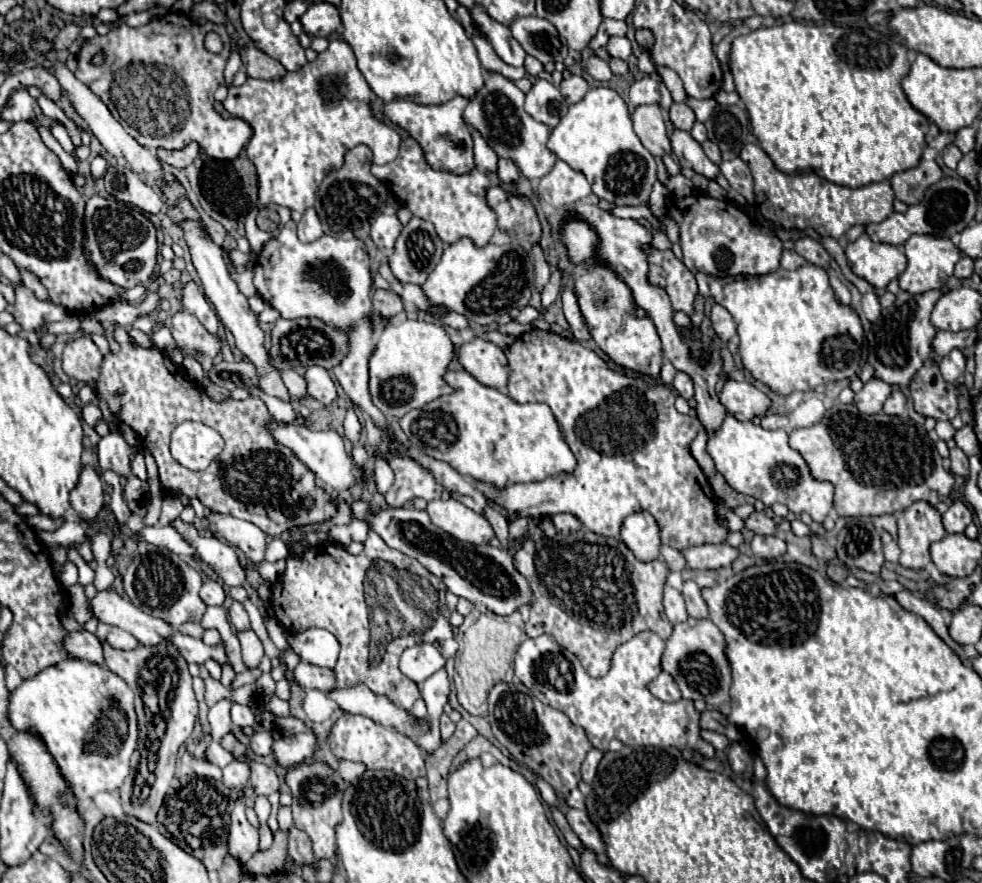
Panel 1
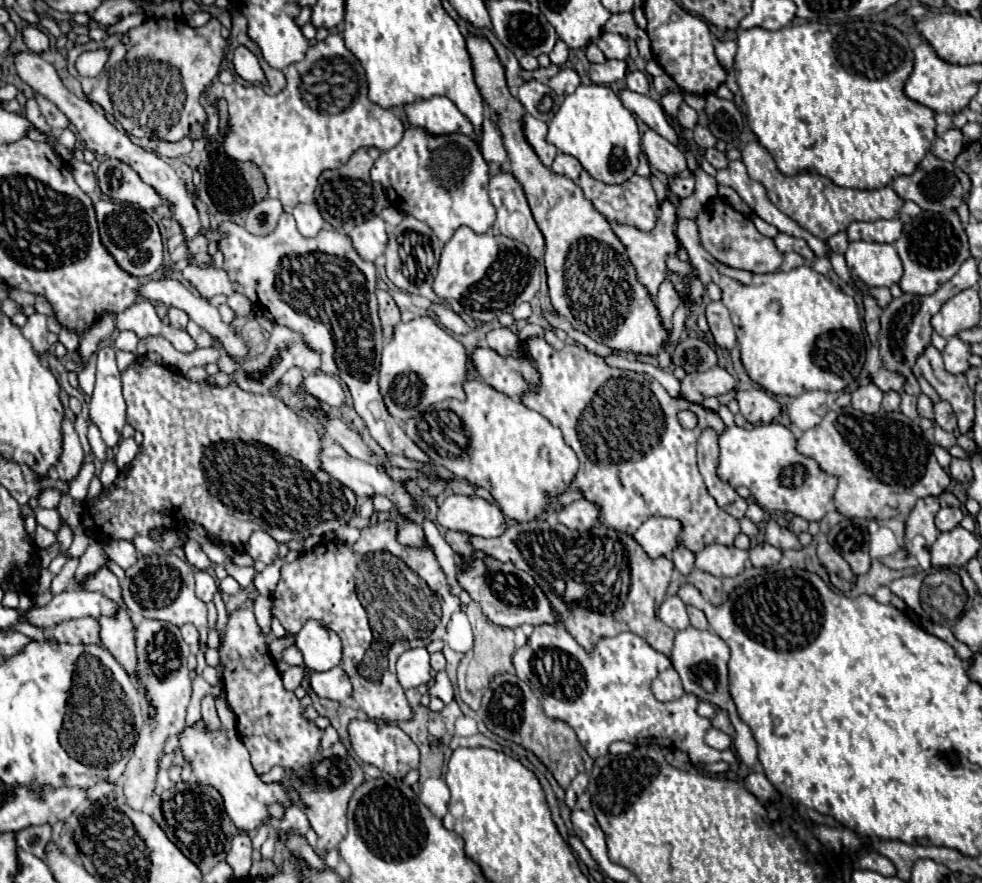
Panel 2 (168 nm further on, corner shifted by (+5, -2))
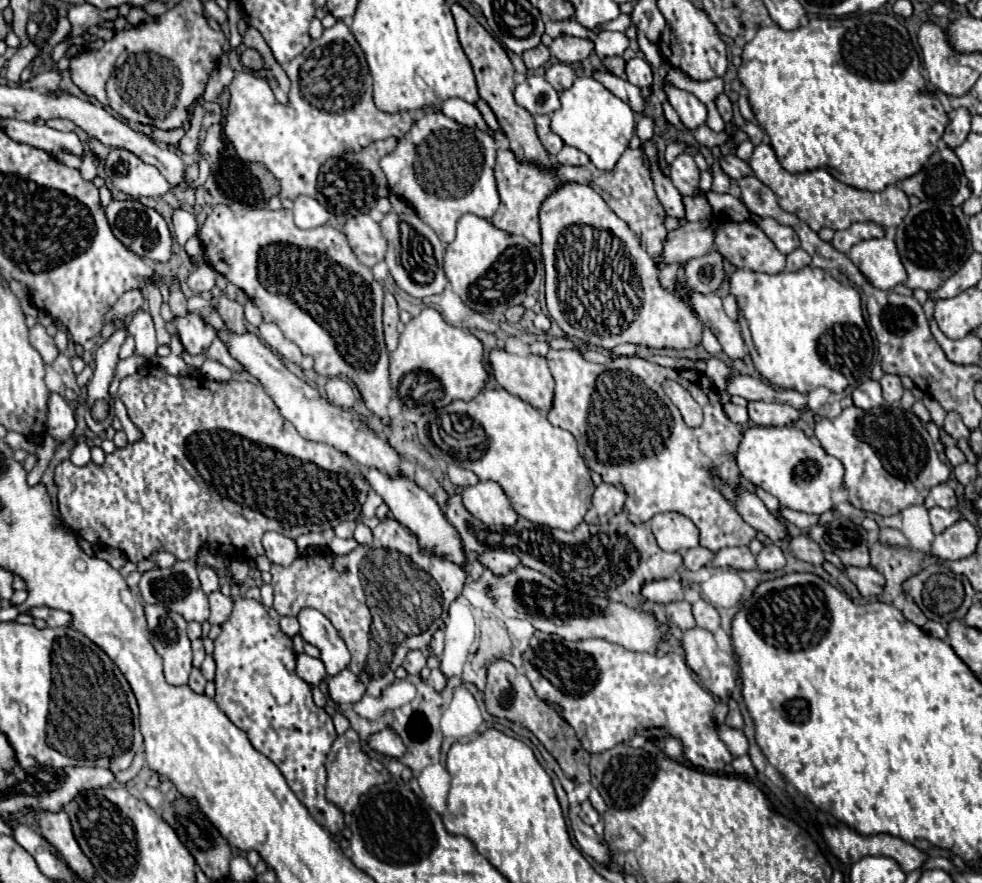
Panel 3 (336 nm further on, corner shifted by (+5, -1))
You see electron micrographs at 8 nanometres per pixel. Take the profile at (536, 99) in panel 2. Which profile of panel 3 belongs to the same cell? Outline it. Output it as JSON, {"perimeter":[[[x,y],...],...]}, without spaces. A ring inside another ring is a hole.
{"perimeter":[[[530,75],[524,83],[516,85],[516,103],[528,109],[532,115],[552,115],[560,107],[556,89],[540,75]]]}

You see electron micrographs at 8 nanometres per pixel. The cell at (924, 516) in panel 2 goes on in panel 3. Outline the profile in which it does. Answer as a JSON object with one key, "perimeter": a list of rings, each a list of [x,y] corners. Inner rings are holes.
{"perimeter":[[[936,485],[936,487],[930,489],[930,495],[926,497],[924,505],[926,505],[926,509],[932,509],[936,505],[952,509],[952,507],[958,505],[958,501],[956,501],[956,495],[954,495],[952,487],[948,487],[948,485]]]}

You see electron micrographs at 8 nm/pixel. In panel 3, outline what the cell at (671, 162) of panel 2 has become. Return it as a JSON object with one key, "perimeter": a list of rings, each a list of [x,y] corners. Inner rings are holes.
{"perimeter":[[[680,153],[680,155],[670,163],[670,179],[672,179],[674,187],[676,187],[682,195],[698,195],[698,191],[696,191],[698,177],[700,177],[700,171],[698,171],[698,167],[696,167],[692,155]]]}

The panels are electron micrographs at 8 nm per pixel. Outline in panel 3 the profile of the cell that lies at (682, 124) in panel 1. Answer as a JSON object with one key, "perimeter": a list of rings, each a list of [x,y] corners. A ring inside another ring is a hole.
{"perimeter":[[[664,83],[664,93],[666,93],[670,105],[674,107],[674,111],[680,115],[680,121],[690,131],[694,131],[696,127],[706,123],[706,105],[700,103],[692,93],[678,89],[670,83]]]}

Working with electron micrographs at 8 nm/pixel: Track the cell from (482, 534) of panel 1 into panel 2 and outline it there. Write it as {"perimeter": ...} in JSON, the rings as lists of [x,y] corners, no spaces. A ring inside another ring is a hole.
{"perimeter":[[[446,496],[438,510],[438,522],[444,528],[484,538],[496,538],[506,530],[506,518],[500,506],[480,496]]]}

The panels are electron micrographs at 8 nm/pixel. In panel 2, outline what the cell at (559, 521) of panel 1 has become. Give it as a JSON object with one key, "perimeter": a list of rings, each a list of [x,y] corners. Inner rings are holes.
{"perimeter":[[[588,500],[572,502],[558,514],[558,520],[566,524],[570,530],[590,530],[592,526],[598,524],[598,518],[600,518],[600,508]]]}

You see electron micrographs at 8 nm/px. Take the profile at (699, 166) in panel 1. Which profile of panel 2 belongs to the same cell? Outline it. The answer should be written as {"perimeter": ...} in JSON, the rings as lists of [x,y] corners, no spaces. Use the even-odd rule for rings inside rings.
{"perimeter":[[[628,88],[620,90],[618,92],[618,98],[622,100],[622,104],[634,112],[644,124],[648,124],[654,132],[658,132],[660,136],[664,136],[666,140],[670,140],[672,144],[678,146],[678,136],[674,132],[674,128],[670,126],[668,118],[666,118],[666,112],[662,110],[662,106],[658,102],[654,102],[650,96],[644,96],[644,94],[636,94]]]}

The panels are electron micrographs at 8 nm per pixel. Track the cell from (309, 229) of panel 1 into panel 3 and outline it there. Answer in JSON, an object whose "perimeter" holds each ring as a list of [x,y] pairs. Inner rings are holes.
{"perimeter":[[[298,197],[294,201],[294,223],[300,229],[314,229],[328,223],[328,211],[312,197]]]}

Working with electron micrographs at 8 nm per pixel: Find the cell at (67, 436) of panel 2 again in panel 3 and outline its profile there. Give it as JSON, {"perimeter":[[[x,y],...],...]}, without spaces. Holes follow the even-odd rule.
{"perimeter":[[[52,393],[50,403],[48,403],[46,433],[60,445],[74,437],[74,427],[76,427],[76,419],[74,419],[72,407],[68,405],[68,401],[64,397],[60,397],[58,393]]]}

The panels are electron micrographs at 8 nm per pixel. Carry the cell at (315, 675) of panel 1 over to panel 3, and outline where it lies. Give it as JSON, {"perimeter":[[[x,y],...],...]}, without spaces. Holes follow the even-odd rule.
{"perimeter":[[[348,669],[340,671],[334,677],[328,677],[326,683],[328,683],[328,693],[334,703],[356,703],[364,695],[364,685]]]}

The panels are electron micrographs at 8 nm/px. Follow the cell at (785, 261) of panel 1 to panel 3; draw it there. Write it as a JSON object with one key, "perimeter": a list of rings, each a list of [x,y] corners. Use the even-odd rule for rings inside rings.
{"perimeter":[[[794,249],[790,255],[786,255],[786,271],[798,271],[806,265],[810,265],[812,259],[804,249]]]}

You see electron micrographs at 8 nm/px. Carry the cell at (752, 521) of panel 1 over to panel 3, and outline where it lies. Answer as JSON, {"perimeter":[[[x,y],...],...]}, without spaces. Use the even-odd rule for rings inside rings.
{"perimeter":[[[796,535],[796,537],[788,537],[788,551],[802,559],[802,561],[810,561],[814,565],[820,565],[824,561],[822,549],[818,547],[818,543],[814,543],[812,539],[808,539],[806,535]]]}

